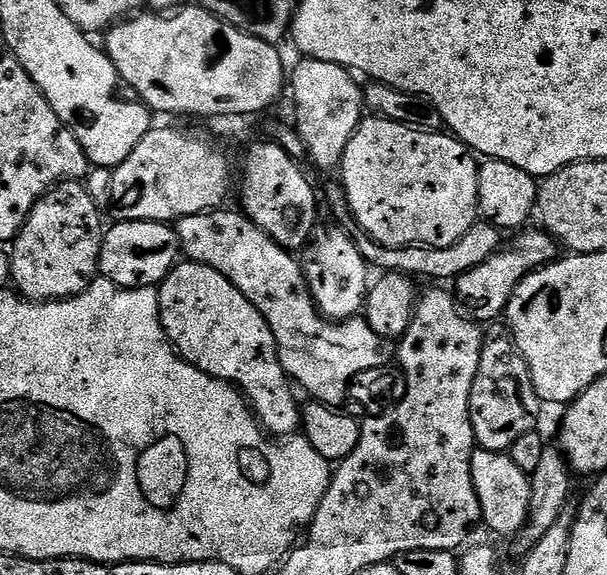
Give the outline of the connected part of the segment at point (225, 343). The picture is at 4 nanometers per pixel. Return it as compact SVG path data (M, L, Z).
M185 259L173 266L159 286L157 295L161 308L161 326L173 348L181 355L181 359L191 363L199 371L211 375L215 379L234 385L249 402L254 417L266 434L277 439L292 437L302 428L302 406L297 406L297 397L293 394L294 382L283 371L277 354L275 335L271 335L271 327L259 311L233 286L219 271L209 265L200 265Z

